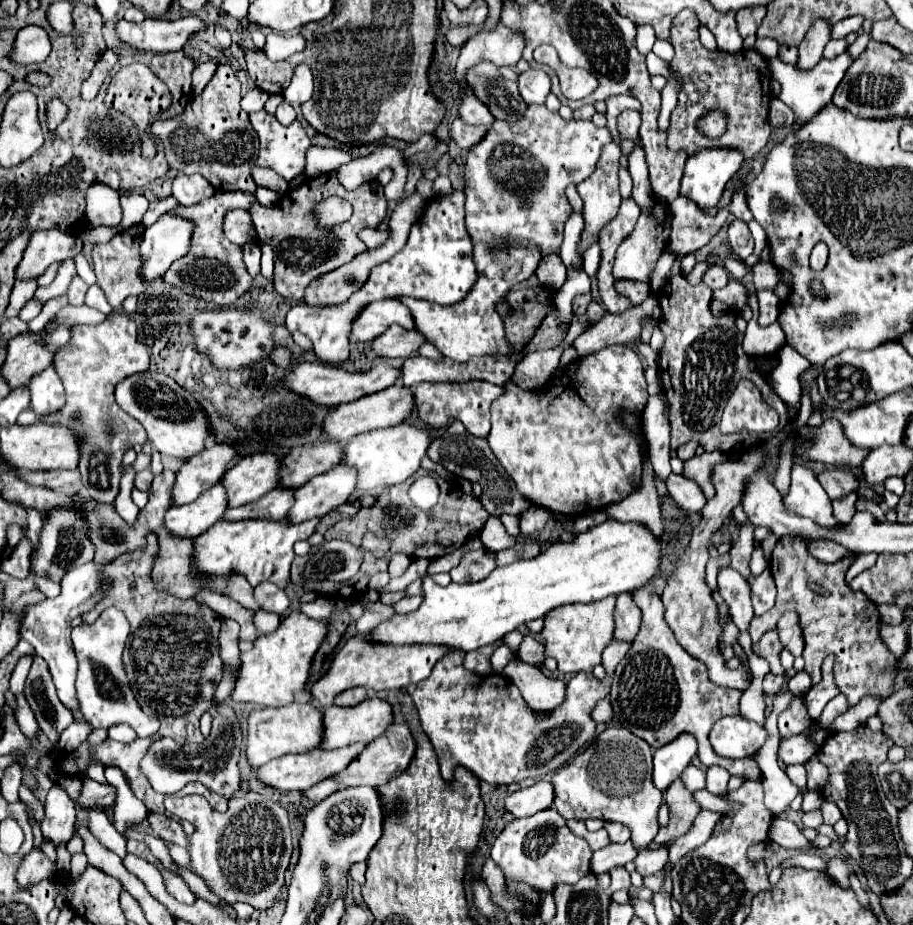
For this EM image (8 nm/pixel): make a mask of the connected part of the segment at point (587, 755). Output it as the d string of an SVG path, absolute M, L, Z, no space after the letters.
M605 729L595 745L575 755L553 775L555 801L553 807L565 819L603 819L621 821L631 829L631 841L637 849L645 849L659 831L657 811L663 803L661 791L651 781L653 749L647 741L627 729Z

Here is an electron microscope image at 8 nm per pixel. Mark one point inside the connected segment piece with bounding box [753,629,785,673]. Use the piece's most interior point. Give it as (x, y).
(769, 647)

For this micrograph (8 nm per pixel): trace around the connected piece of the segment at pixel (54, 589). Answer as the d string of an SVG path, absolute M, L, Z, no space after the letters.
M37 577L37 579L35 579L35 583L37 583L35 587L37 587L43 595L47 595L47 597L57 597L57 595L59 595L59 583L57 583L57 581Z

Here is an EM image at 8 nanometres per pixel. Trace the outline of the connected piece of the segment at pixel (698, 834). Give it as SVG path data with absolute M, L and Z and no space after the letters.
M701 811L701 813L695 817L691 829L689 829L685 835L681 835L681 837L671 845L671 849L669 849L669 859L671 859L671 863L675 863L675 859L679 859L683 853L689 853L691 849L697 849L701 843L705 843L705 841L709 839L709 835L711 835L711 831L713 831L713 827L715 827L715 823L717 823L719 817L721 817L719 813Z

